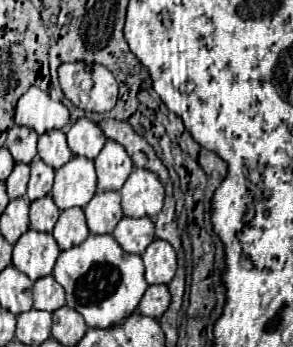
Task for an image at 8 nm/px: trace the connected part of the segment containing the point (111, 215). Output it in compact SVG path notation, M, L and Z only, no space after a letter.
M96 192L84 208L88 228L92 234L110 234L116 222L124 216L120 208L120 192Z

